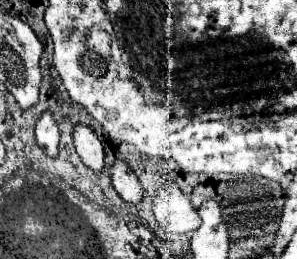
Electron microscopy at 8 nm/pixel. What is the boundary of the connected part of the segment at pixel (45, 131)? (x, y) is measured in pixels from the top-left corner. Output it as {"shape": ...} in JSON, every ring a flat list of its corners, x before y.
{"shape":[[44,112,40,116,40,120,36,122,36,142,50,158,56,158,58,156,58,140,60,140,60,132,58,132,56,122,50,112]]}

